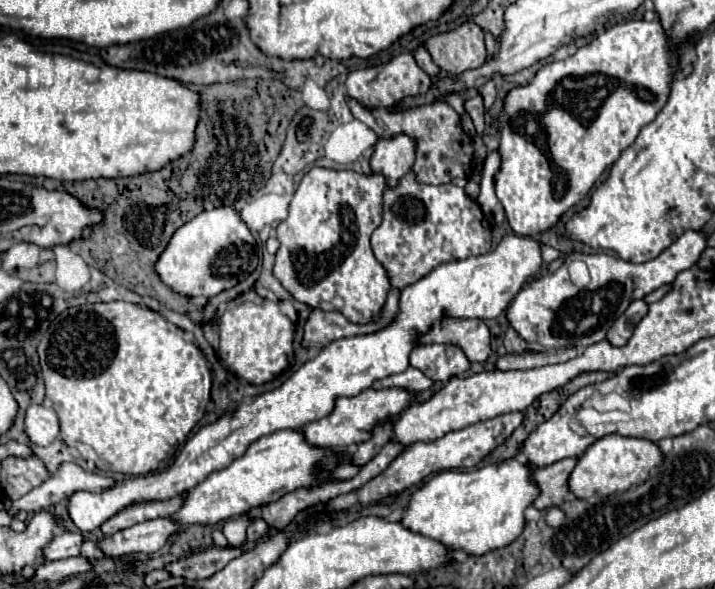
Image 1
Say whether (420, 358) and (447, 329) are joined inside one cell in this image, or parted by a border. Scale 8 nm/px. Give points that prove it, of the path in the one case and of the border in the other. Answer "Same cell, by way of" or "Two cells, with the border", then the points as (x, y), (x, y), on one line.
Two cells, with the border (417, 345), (431, 344), (432, 342), (457, 344), (458, 346), (460, 346), (460, 348), (462, 348), (462, 350), (464, 350), (466, 356), (473, 363)

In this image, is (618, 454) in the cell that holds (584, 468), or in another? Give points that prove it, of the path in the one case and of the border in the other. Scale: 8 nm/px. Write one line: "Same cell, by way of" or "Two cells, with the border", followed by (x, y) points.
Same cell, by way of (603, 444)

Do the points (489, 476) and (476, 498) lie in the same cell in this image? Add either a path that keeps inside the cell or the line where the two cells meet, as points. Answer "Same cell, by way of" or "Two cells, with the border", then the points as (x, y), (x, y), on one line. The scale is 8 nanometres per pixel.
Same cell, by way of (484, 486)

